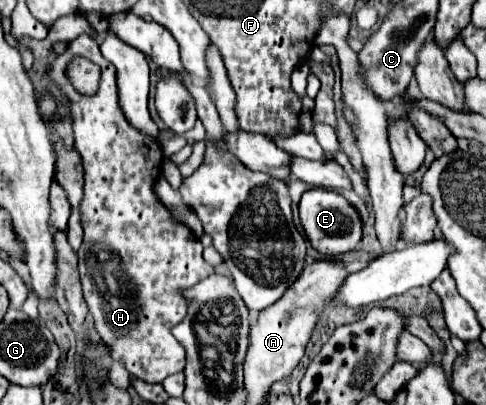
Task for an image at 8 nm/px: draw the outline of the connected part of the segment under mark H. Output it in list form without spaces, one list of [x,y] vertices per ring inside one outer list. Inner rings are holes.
[[[81,34],[69,48],[57,56],[49,64],[49,78],[61,88],[61,92],[69,98],[71,120],[73,120],[73,138],[75,148],[81,154],[83,164],[83,200],[81,200],[81,226],[83,226],[83,242],[79,248],[79,274],[87,300],[89,314],[93,318],[95,330],[101,340],[109,344],[111,358],[121,358],[125,368],[133,378],[141,378],[147,382],[161,382],[163,378],[181,372],[185,368],[185,350],[177,344],[171,328],[185,318],[185,298],[181,296],[183,288],[191,288],[201,282],[209,274],[213,274],[213,266],[207,264],[201,256],[203,246],[199,238],[181,222],[177,222],[167,206],[155,194],[155,182],[161,174],[163,152],[157,138],[145,136],[137,132],[127,120],[119,106],[117,98],[116,69],[105,60],[99,52],[99,42]],[[71,56],[85,56],[101,66],[101,84],[95,96],[87,98],[75,92],[65,76],[65,66]]]

